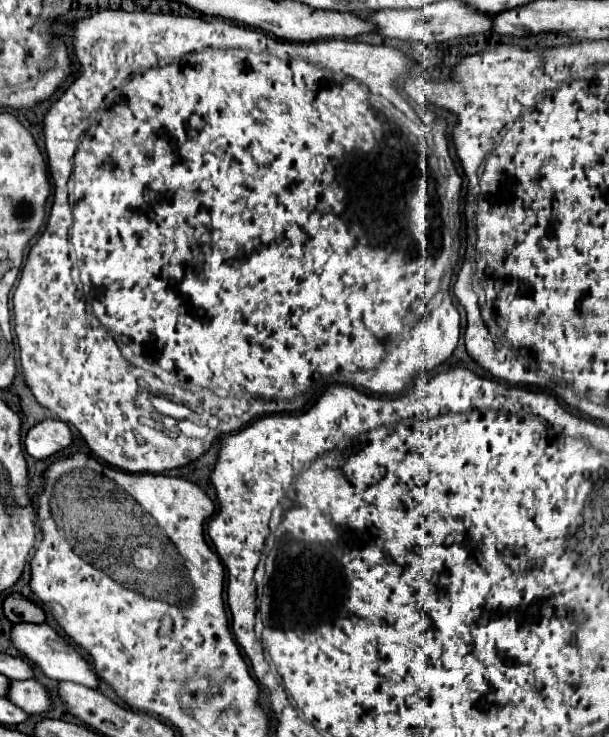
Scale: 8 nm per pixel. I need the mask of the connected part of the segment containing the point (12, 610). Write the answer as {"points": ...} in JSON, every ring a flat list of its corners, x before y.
{"points":[[20,593,8,595,2,607,4,607,4,615,12,623,44,623,46,621,46,613]]}

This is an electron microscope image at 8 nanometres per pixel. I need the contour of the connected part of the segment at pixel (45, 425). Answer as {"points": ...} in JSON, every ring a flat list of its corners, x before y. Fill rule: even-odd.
{"points":[[46,419,26,435,26,451,34,459,48,459,72,443,72,431,64,421]]}

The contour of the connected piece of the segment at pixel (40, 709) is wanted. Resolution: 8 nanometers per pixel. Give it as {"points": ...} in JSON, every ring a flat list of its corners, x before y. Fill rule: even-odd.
{"points":[[12,681,8,699,30,715,44,715,52,709,48,689,38,681]]}

